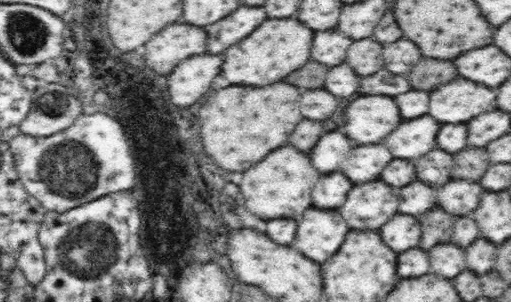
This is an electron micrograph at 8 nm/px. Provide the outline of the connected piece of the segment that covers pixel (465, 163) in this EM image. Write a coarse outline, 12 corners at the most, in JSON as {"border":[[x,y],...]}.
{"border":[[484,149],[454,153],[452,179],[480,183],[490,167]]}

